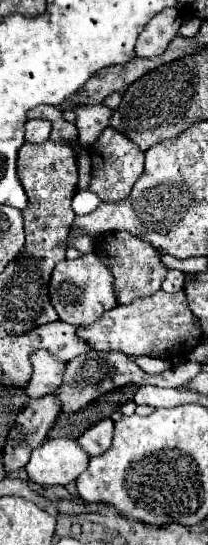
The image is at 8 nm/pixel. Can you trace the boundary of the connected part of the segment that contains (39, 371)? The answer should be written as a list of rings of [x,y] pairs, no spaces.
[[[37,350],[31,354],[33,374],[29,380],[29,396],[51,394],[63,384],[65,362],[55,360],[55,356],[47,350]]]

